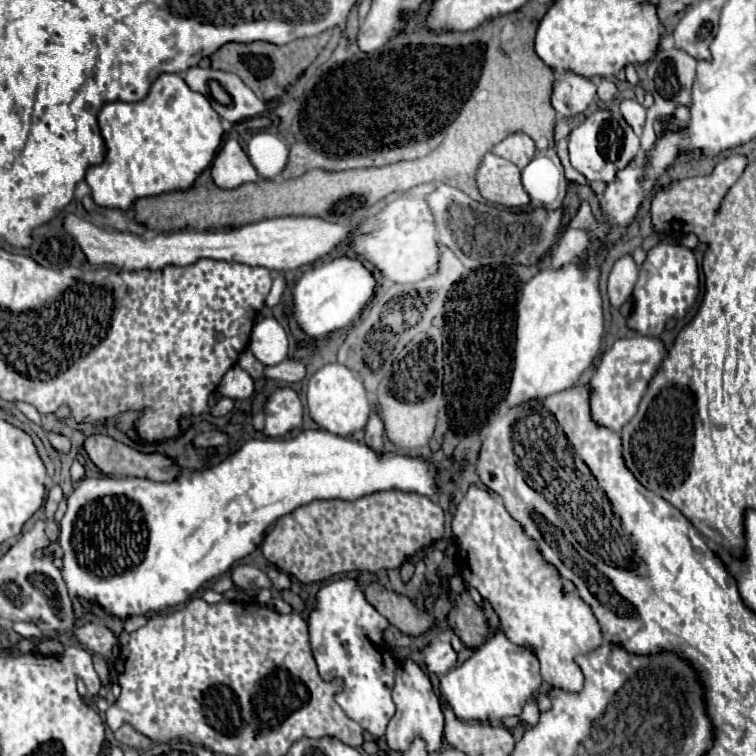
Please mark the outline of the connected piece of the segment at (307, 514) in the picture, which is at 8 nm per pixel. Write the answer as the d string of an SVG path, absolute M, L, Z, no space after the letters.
M376 492L358 500L314 500L292 514L282 516L262 542L262 552L278 570L296 576L300 582L324 582L336 574L352 570L394 570L400 568L418 550L432 546L444 536L444 510L426 496L402 492Z

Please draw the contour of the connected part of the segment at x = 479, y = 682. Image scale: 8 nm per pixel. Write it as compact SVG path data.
M496 632L494 638L474 650L468 662L456 670L448 670L440 678L440 688L456 718L464 722L496 724L504 716L520 714L524 702L540 688L540 682L538 660L532 650L516 646L502 632Z

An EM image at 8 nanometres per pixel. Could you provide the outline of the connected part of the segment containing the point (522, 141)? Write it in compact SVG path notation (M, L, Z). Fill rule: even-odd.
M518 132L518 134L510 134L508 138L504 138L496 148L494 152L506 160L510 160L518 168L524 168L533 158L536 146L534 140L524 134L524 132Z

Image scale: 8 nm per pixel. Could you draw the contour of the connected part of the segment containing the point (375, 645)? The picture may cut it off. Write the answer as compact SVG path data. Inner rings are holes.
M336 580L320 588L318 592L318 606L308 618L308 630L310 630L310 644L314 652L314 660L318 664L318 672L326 682L332 682L340 678L344 682L342 690L334 696L336 702L342 706L342 710L354 718L364 730L368 730L376 738L386 736L386 726L390 718L394 716L394 702L392 702L392 686L394 686L394 658L392 654L386 654L382 648L382 630L388 626L388 620L376 612L374 606L370 606L362 594L362 590L356 586L354 580Z

